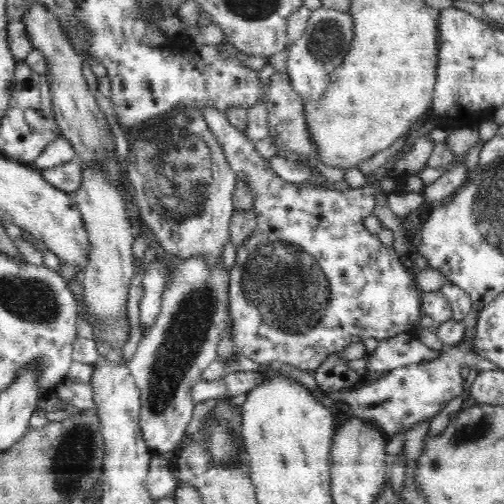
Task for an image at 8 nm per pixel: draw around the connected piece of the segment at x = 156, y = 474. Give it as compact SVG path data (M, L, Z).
M152 452L147 488L153 501L174 497L180 485L175 476L175 468L162 458L161 453Z

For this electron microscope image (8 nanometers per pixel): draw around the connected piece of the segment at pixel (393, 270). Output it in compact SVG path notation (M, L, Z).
M200 106L198 108L210 131L218 142L222 143L225 157L228 164L232 167L237 178L245 182L254 193L253 211L256 215L256 230L248 236L248 240L244 240L242 246L236 248L236 264L229 271L229 314L230 324L232 324L232 345L238 349L246 358L257 362L258 364L268 366L272 362L279 364L290 364L295 366L302 372L315 372L318 367L326 362L326 359L334 353L340 353L348 344L352 342L363 342L366 338L376 338L379 341L396 336L400 333L406 333L413 326L419 323L423 316L421 312L422 292L416 284L415 277L411 274L402 262L400 256L395 250L382 245L376 234L370 233L364 227L364 218L370 216L374 212L374 204L376 204L376 194L378 194L378 185L368 183L360 188L350 188L345 191L324 188L317 186L316 183L294 184L280 178L268 160L258 153L254 147L255 142L246 135L240 133L238 129L230 124L226 113L222 113L211 106Z

